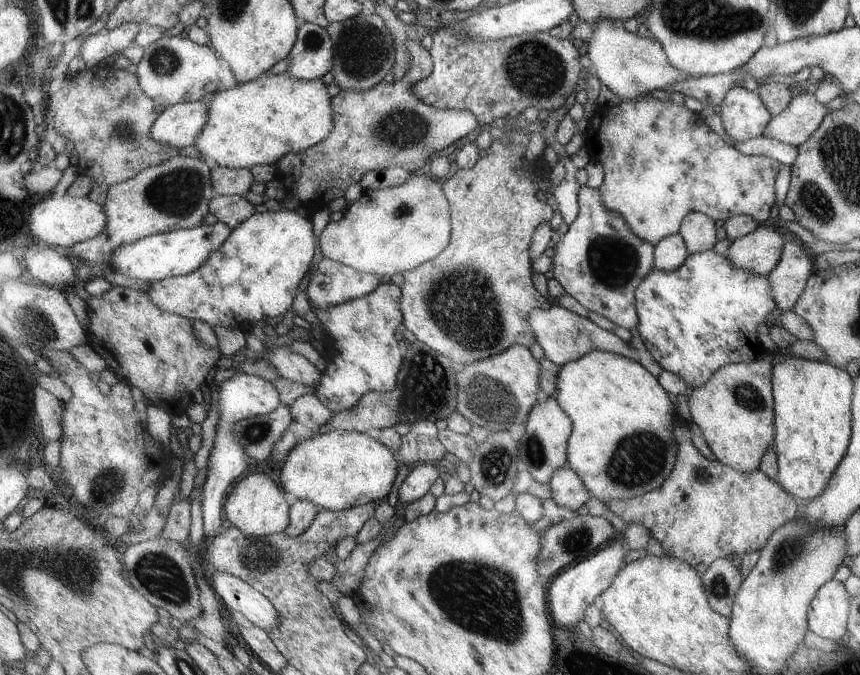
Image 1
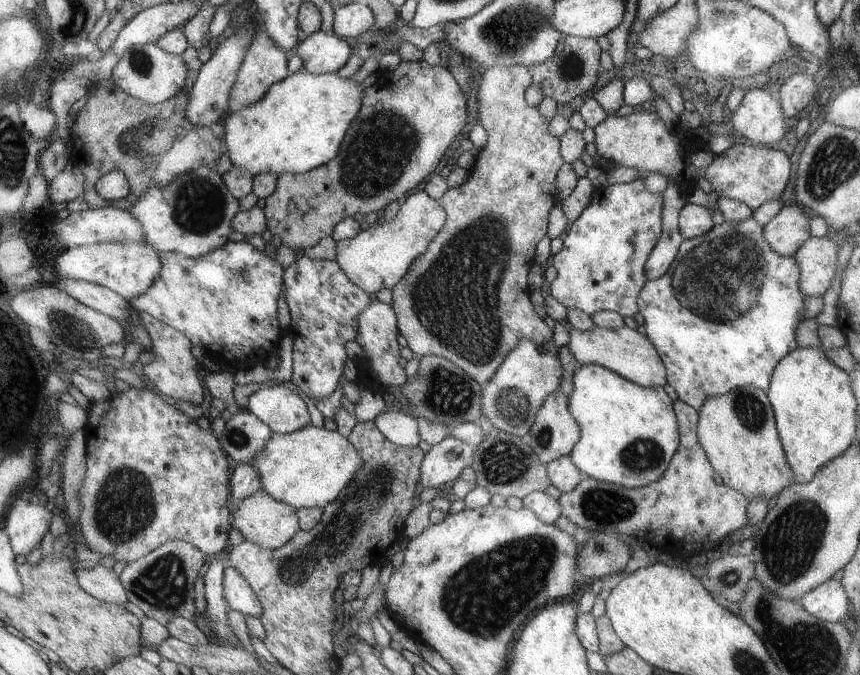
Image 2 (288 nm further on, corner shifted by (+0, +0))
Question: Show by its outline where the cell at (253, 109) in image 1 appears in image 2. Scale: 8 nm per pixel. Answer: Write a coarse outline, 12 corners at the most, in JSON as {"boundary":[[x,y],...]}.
{"boundary":[[305,68],[223,120],[233,166],[333,162],[367,88]]}

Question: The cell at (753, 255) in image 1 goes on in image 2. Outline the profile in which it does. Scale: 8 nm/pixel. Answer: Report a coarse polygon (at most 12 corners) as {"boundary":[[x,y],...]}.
{"boundary":[[799,204],[783,206],[763,228],[779,256],[795,256],[809,240]]}

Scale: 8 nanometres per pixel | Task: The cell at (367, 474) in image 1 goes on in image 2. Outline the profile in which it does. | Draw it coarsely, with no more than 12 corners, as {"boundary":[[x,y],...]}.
{"boundary":[[309,424],[247,464],[297,510],[327,508],[363,468],[349,438]]}

